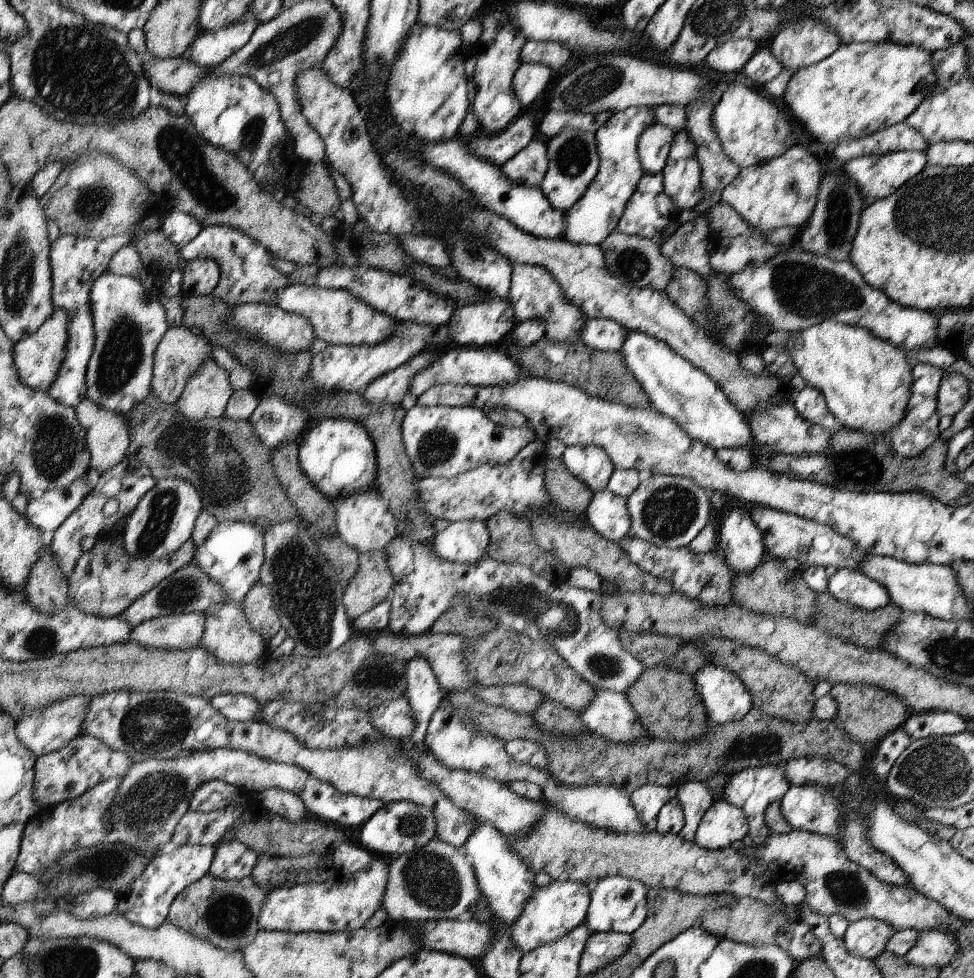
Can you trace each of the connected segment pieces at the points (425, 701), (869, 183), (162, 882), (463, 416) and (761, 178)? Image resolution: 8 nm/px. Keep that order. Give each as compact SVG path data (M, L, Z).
M414 657L407 662L407 690L405 696L410 700L418 725L410 740L417 746L426 745L426 734L434 712L439 708L445 693L439 687L439 679L428 659Z
M896 151L885 155L865 155L857 159L852 159L847 162L842 168L846 168L848 175L860 189L862 198L864 200L864 208L871 205L877 200L882 200L890 196L892 192L896 192L900 186L906 184L911 178L922 172L922 169L927 165L927 151Z
M182 845L174 846L164 850L154 857L147 867L142 871L140 882L142 888L138 896L124 897L126 900L125 913L130 922L145 926L147 929L157 929L164 921L168 920L169 908L172 901L192 883L198 882L209 873L214 855L215 847L206 845Z
M416 404L414 408L407 410L400 428L406 454L420 479L426 477L450 479L467 473L477 466L506 464L536 439L536 432L532 424L520 428L505 427L494 422L485 411L478 407L447 407L444 405L425 407Z
M795 144L778 158L741 169L736 178L725 186L720 204L736 210L757 234L764 235L768 230L782 226L791 226L798 232L807 224L815 209L823 179L820 163L819 159Z

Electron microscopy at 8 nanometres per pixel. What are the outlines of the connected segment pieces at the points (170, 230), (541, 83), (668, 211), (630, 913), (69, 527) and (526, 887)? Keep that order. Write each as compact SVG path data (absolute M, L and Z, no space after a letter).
M182 210L170 211L161 225L164 234L178 246L194 240L203 228L203 224L195 216Z
M522 63L514 78L516 98L524 108L538 103L555 80L556 73L545 64Z
M644 173L628 199L615 230L625 235L656 239L677 218L679 212L673 198L665 193L663 174Z
M620 875L600 879L591 886L591 901L585 920L590 933L628 933L632 934L646 920L645 884L638 879Z
M128 455L119 465L104 471L99 476L98 484L82 504L54 531L49 550L57 558L57 562L67 580L75 569L78 559L83 555L80 540L85 536L104 536L104 530L112 530L122 519L126 519L139 503L139 500L156 484L151 470L138 461L136 457Z
M480 821L465 842L464 851L473 866L481 893L487 900L491 912L502 922L511 927L523 913L527 902L535 892L535 872L512 851L506 836L494 824Z

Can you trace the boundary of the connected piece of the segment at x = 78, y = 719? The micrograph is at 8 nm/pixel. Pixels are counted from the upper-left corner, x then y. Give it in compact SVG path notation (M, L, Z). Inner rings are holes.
M76 695L52 703L42 709L23 715L16 720L16 730L24 747L34 753L36 758L47 755L60 749L65 749L76 737L84 733L83 725L86 722L89 706L94 696Z

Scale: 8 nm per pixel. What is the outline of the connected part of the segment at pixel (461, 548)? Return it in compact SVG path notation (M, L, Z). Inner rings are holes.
M456 521L436 535L432 548L440 559L471 565L482 559L490 544L490 528L482 521Z

